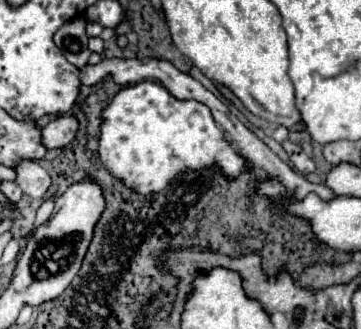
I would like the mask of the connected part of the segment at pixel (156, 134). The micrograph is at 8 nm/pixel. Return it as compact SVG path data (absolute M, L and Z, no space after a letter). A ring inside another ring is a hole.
M140 81L128 89L120 89L120 93L112 99L112 103L102 113L100 131L102 133L100 133L98 153L106 169L110 169L110 173L118 177L126 187L144 195L162 191L168 185L168 181L184 169L200 169L216 163L222 167L228 179L234 179L248 169L246 159L236 155L232 143L224 139L224 131L214 123L212 113L206 105L198 101L178 101L154 81Z

